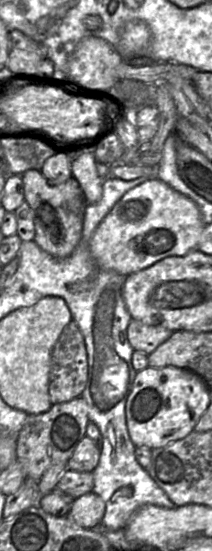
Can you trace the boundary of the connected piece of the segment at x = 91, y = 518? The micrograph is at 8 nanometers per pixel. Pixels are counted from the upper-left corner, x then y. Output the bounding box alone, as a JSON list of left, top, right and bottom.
[66,492,105,529]

